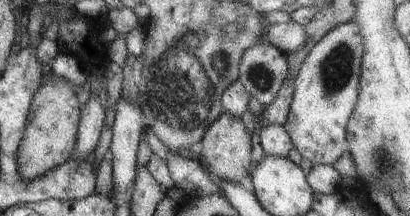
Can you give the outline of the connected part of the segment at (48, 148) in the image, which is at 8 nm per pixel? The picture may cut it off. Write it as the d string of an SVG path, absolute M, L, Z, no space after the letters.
M63 78L41 80L30 102L23 135L16 151L18 172L22 180L29 181L47 173L52 167L65 163L73 155L80 117L74 85Z

